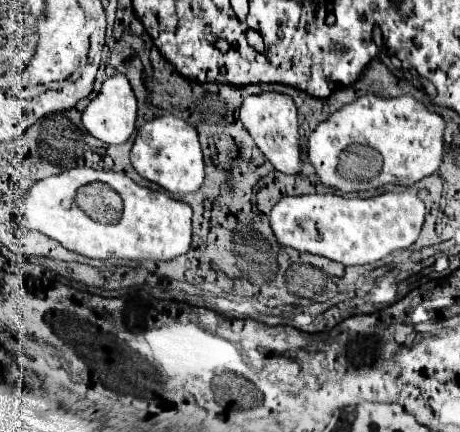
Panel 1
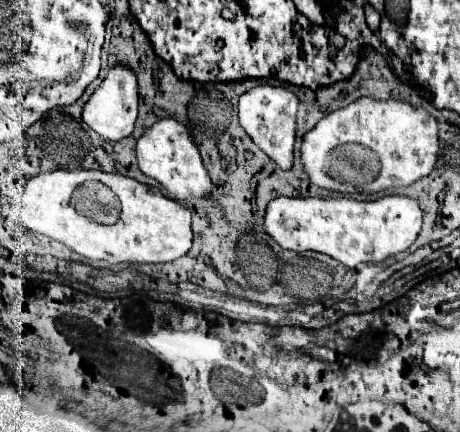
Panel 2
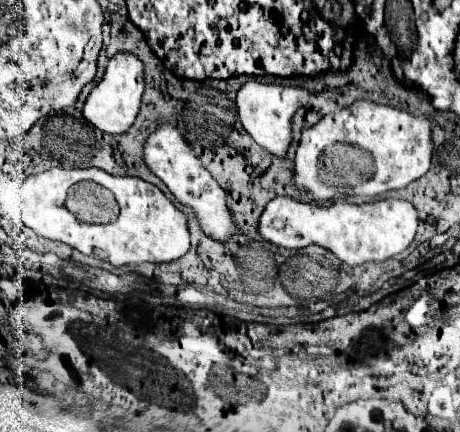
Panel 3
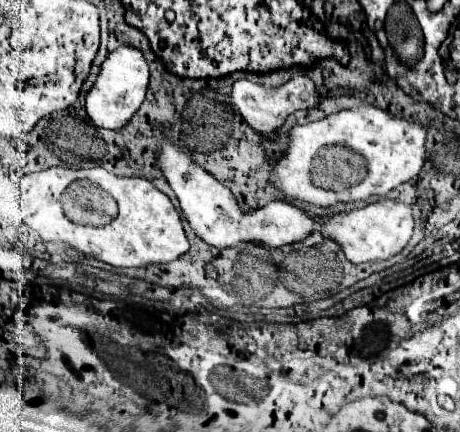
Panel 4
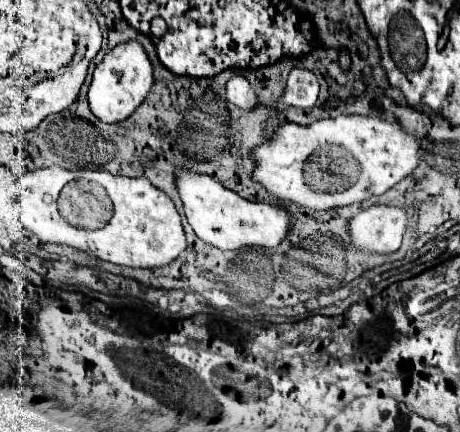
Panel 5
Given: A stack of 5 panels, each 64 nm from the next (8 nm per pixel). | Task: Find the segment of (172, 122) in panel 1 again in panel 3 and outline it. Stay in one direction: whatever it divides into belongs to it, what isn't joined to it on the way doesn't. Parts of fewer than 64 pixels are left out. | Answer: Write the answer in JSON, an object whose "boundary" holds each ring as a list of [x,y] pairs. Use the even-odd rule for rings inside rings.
{"boundary":[[[162,124],[144,146],[144,160],[148,168],[168,186],[168,190],[176,196],[176,200],[194,212],[200,230],[212,238],[214,242],[224,242],[234,234],[240,234],[240,226],[232,218],[232,210],[226,204],[226,190],[216,184],[210,172],[196,158],[192,148],[186,144],[182,134],[174,130],[170,124]]]}

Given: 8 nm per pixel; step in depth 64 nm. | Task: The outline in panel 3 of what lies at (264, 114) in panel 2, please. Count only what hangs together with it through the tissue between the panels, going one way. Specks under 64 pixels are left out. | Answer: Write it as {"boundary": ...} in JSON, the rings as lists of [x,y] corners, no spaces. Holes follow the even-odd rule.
{"boundary":[[[246,82],[240,86],[236,94],[238,104],[238,118],[246,132],[268,152],[276,156],[284,156],[292,136],[290,136],[290,120],[294,112],[310,100],[310,92],[302,86],[282,86],[282,84],[260,84],[260,82]]]}

